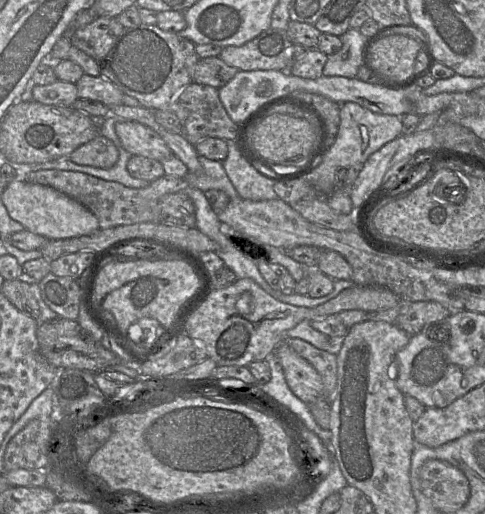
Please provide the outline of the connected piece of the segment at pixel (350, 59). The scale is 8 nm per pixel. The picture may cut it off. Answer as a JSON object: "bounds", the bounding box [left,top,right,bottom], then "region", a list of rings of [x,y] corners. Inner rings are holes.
{"bounds":[322,27,371,78],"region":[[[350,27],[340,38],[342,47],[337,53],[328,55],[322,74],[355,78],[362,65],[365,45],[371,37],[366,37],[359,29]]]}

